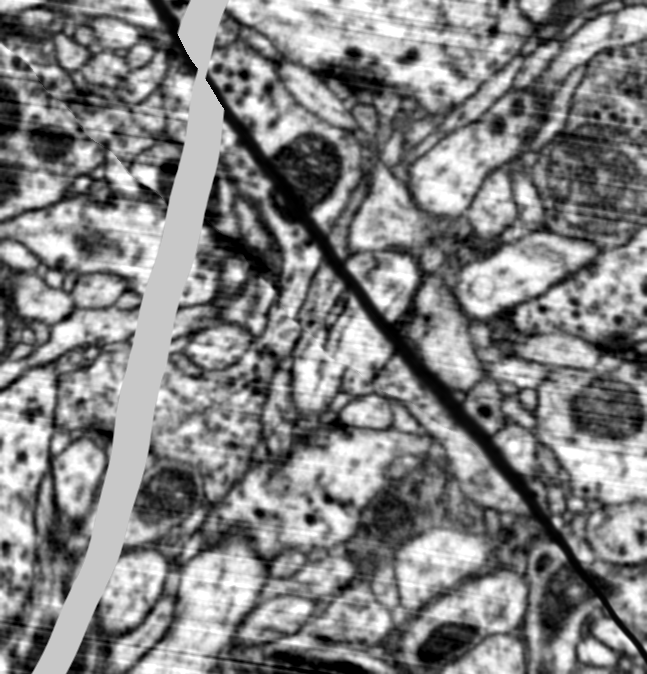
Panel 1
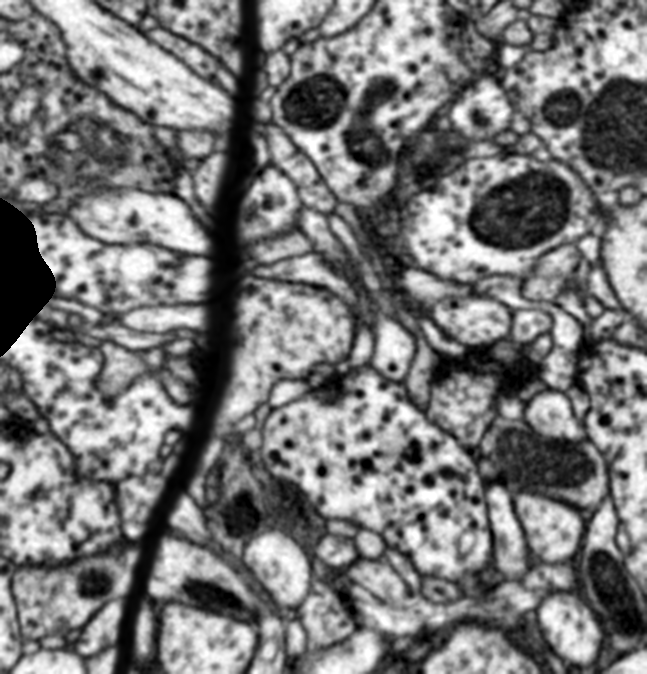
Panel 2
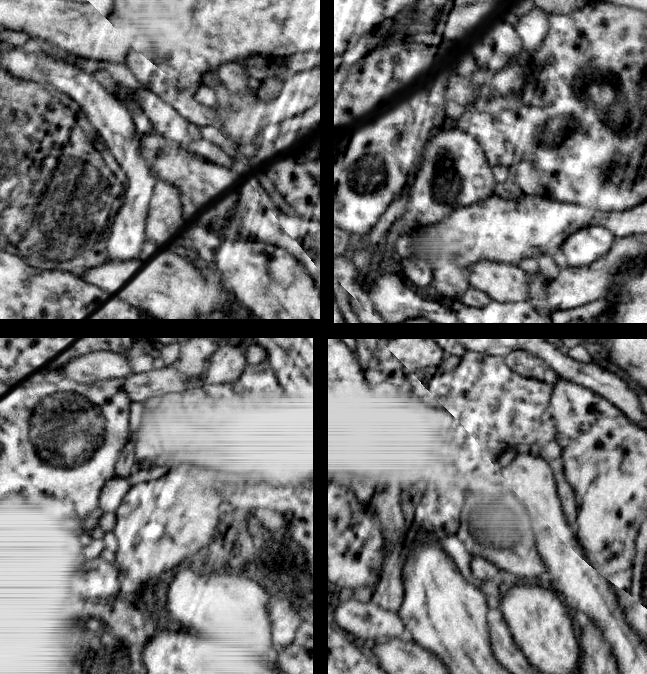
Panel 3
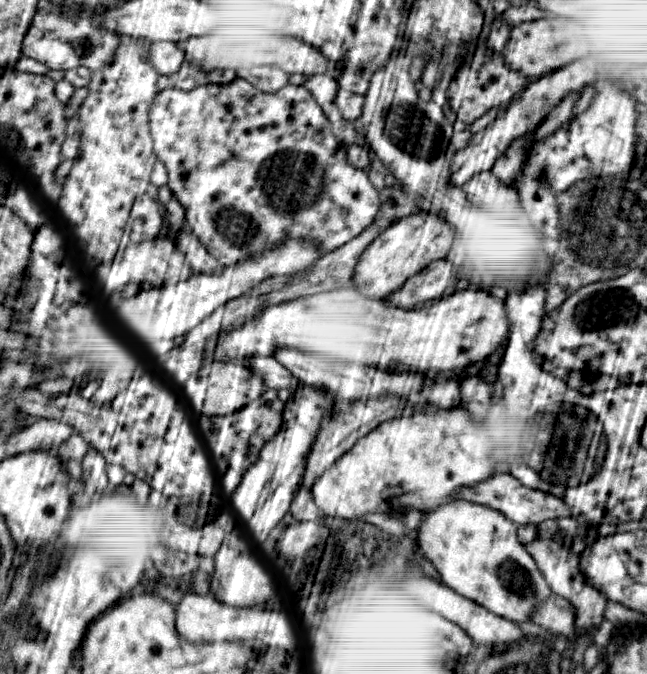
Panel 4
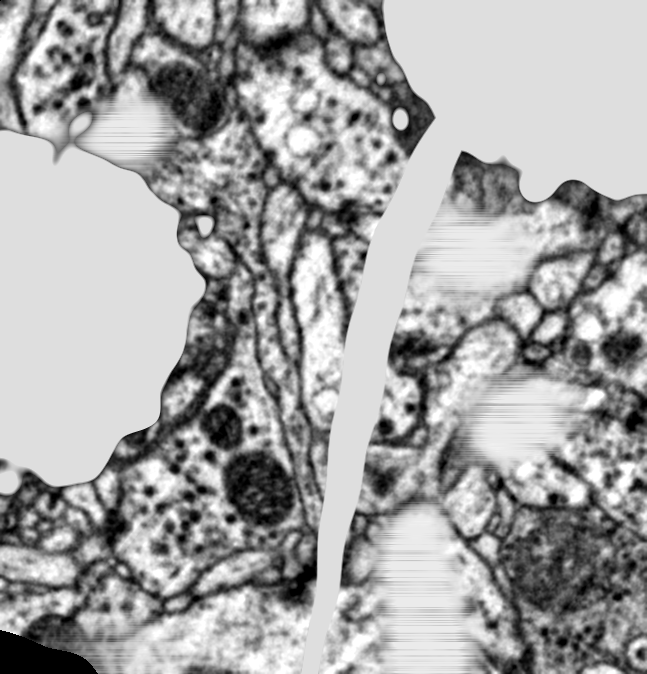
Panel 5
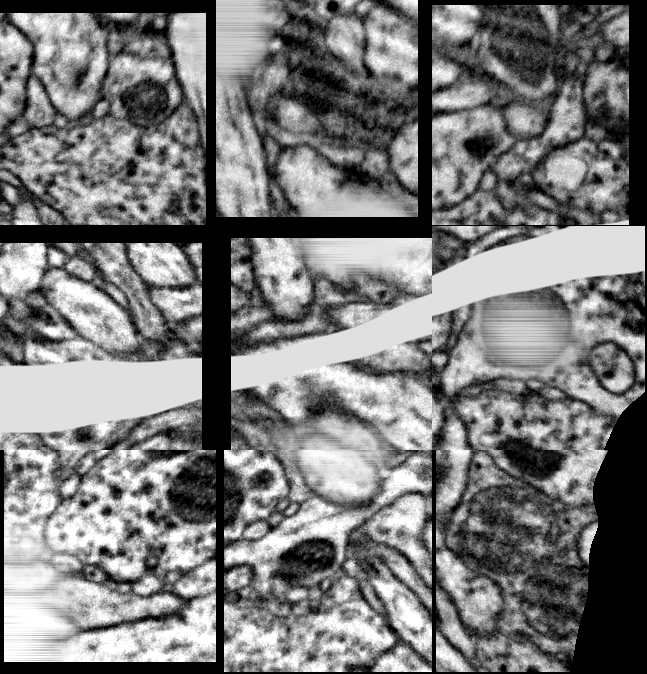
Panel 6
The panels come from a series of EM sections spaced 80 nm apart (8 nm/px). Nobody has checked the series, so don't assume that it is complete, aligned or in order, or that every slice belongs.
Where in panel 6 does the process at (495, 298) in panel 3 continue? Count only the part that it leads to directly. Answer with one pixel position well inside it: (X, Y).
(96, 316)

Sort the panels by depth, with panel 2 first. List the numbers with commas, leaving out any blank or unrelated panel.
2, 5, 1, 3, 6, 4

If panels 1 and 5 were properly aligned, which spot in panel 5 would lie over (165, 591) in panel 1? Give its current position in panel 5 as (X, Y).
(221, 8)

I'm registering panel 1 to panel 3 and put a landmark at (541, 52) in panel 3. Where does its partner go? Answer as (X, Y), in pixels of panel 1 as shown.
(59, 83)

